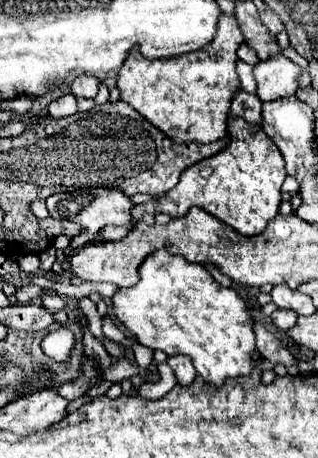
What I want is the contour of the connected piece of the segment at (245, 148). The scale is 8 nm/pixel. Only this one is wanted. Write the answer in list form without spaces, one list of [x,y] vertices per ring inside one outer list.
[[[229,118],[227,122],[231,142],[219,154],[197,162],[183,170],[179,184],[167,192],[165,198],[153,200],[147,214],[169,214],[171,218],[183,218],[191,206],[199,206],[209,212],[237,234],[255,236],[261,234],[271,218],[277,216],[281,206],[281,186],[287,176],[283,156],[277,146],[267,138],[261,126],[247,124],[243,118]]]

